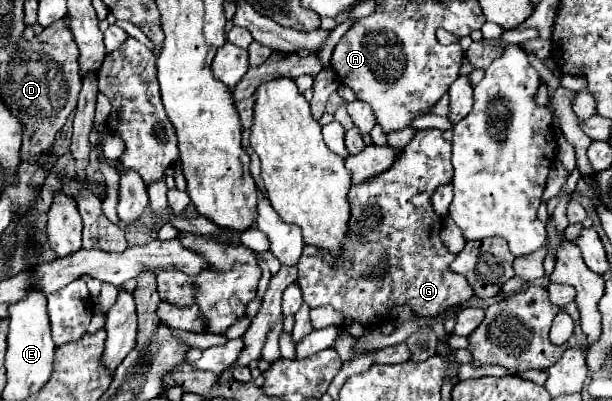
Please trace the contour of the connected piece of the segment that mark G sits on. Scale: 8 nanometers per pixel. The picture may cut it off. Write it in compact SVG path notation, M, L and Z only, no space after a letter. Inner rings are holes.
M422 129L406 147L404 155L382 177L368 179L368 183L360 183L358 187L350 187L350 221L346 237L342 241L342 253L334 257L332 253L320 249L320 259L310 259L310 275L298 275L298 285L304 293L304 301L310 307L332 305L344 317L350 317L364 327L372 327L378 321L388 319L390 309L394 307L406 305L422 317L434 317L446 307L464 303L474 295L474 289L464 279L464 275L450 269L450 263L456 255L444 247L440 239L442 219L440 215L436 215L430 203L436 187L452 181L454 169L450 163L450 151L452 145L442 137L440 129ZM372 217L386 219L388 223L372 223Z

